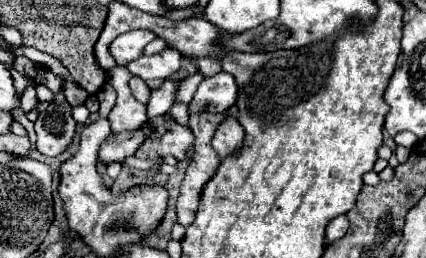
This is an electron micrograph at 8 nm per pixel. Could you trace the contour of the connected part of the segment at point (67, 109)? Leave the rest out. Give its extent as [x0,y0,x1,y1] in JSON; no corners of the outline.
[34,72,76,156]

